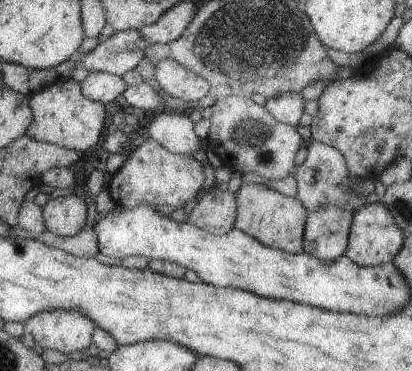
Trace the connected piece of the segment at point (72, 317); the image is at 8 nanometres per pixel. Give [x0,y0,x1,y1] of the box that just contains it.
[23,309,94,355]

